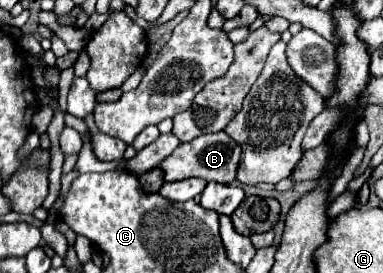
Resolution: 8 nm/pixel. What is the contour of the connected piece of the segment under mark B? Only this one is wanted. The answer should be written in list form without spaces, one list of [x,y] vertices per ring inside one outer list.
[[[217,132],[217,134],[203,134],[197,140],[179,144],[179,148],[171,156],[167,156],[167,160],[159,164],[159,168],[163,168],[167,182],[199,176],[207,182],[231,184],[237,180],[239,160],[241,160],[241,146],[227,132]]]

